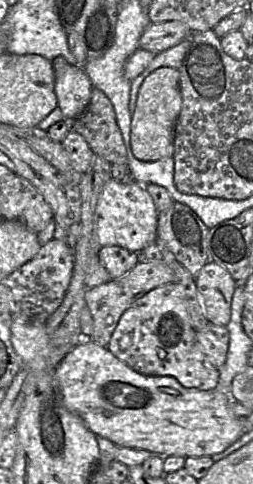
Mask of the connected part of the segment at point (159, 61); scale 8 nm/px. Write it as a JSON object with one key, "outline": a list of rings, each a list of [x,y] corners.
{"outline":[[[185,39],[180,42],[178,45],[158,53],[154,59],[150,62],[148,67],[137,76],[131,83],[130,90],[130,101],[129,101],[129,111],[131,116],[133,116],[136,104],[139,89],[143,81],[156,69],[160,67],[171,67],[179,69],[183,63],[184,57],[190,47],[189,39]]]}

